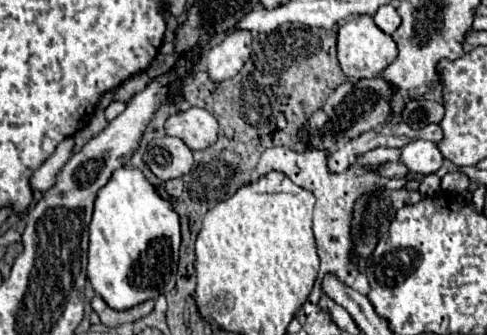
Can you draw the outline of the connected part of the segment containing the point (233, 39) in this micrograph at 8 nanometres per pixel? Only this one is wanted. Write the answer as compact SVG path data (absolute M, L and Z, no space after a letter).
M234 29L208 51L210 79L216 83L232 79L250 59L250 53L252 53L252 33L244 29Z

